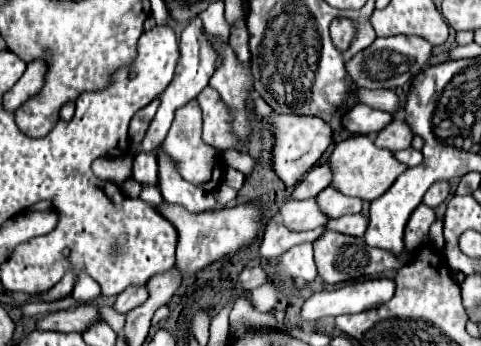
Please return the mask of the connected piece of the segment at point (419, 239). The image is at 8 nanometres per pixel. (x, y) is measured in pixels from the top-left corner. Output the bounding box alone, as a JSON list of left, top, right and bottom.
[405,203,435,251]

